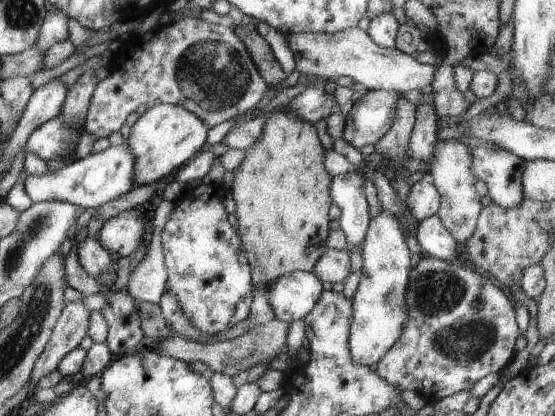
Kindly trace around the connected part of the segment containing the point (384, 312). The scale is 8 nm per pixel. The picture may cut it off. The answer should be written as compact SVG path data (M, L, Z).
M385 211L375 214L375 218L370 216L362 246L362 275L352 298L348 345L352 360L369 367L385 356L401 338L405 321L409 318L405 293L415 259L407 246L401 224L393 214Z

